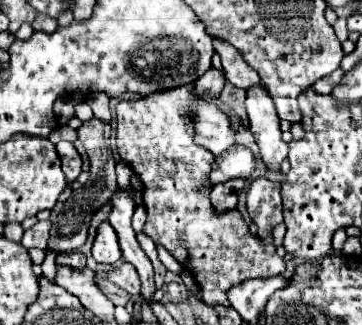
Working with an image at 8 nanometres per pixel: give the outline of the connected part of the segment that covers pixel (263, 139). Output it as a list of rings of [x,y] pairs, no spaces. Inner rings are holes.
[[[251,85],[251,87],[247,89],[245,107],[247,107],[247,117],[249,117],[249,121],[251,121],[249,129],[251,129],[251,133],[255,135],[255,141],[257,141],[257,145],[259,145],[259,149],[261,149],[261,157],[263,157],[267,169],[279,171],[281,161],[287,159],[287,143],[281,139],[281,127],[279,127],[281,119],[279,119],[277,111],[275,111],[275,103],[273,103],[269,91],[267,91],[263,85]]]

